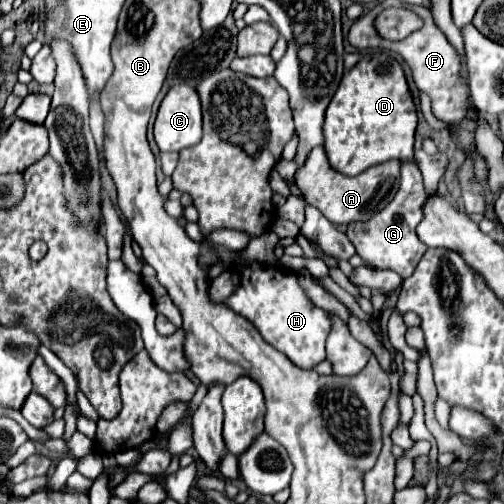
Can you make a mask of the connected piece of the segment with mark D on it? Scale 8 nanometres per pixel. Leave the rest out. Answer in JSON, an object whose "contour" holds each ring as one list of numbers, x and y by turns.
{"contour":[[384,52,366,54,352,70,348,70,326,110,322,134,324,134,324,150,330,166,344,176,358,176,370,166,382,164,392,158,414,158,414,132,416,132,418,116,414,108,414,100,404,78,402,66]]}

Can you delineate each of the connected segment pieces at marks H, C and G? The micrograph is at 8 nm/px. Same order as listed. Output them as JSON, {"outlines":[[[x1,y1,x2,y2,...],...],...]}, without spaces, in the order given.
{"outlines":[[[202,246,198,254,198,264,210,268,222,262,224,270,232,270,240,276,238,288,224,300,224,304,236,314,244,316,262,334,264,342,272,344,276,350,286,354,290,362,298,368,314,368,326,360,326,338,332,328,330,312,318,308,298,284,298,272,282,264,260,264,258,260,244,260,238,250,226,246]],[[176,84,164,96,156,122,154,122,154,140,160,152,180,152,182,148,198,144,202,138,202,108,196,88,188,84]],[[400,160,400,188,392,202,378,212,370,222,364,224,350,224,348,238,356,246,356,252,376,268,390,268,400,276,412,276,416,264,420,262,426,246,420,242,416,234,416,226,422,220,422,206,426,202,426,192,422,184,422,174,414,162]]]}

